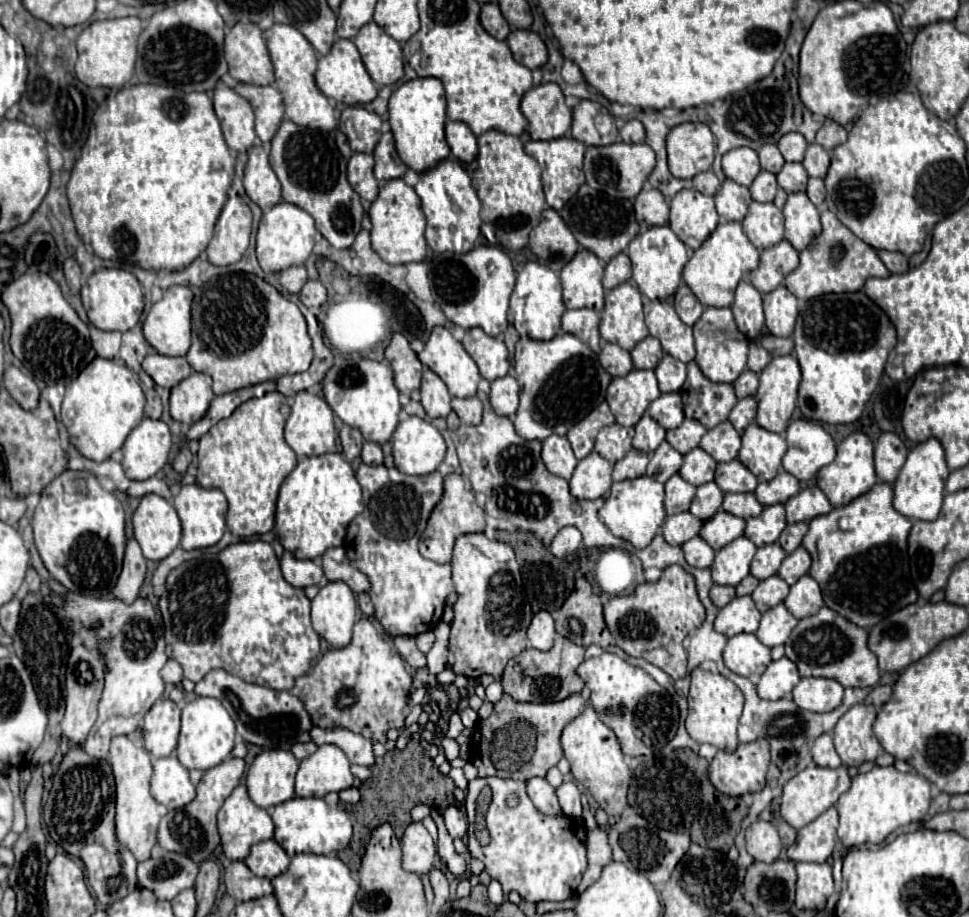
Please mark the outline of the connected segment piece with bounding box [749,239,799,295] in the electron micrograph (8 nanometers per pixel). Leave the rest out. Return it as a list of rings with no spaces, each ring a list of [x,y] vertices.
[[[783,239],[775,247],[761,251],[761,263],[757,269],[749,273],[749,281],[755,285],[759,293],[765,295],[779,287],[797,265],[797,251],[791,247],[791,243],[787,243],[787,239]]]

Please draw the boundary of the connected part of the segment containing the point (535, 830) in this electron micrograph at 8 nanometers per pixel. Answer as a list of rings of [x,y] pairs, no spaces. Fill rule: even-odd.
[[[485,777],[485,779],[473,779],[469,781],[467,789],[467,817],[469,817],[469,853],[471,857],[477,857],[485,863],[485,871],[491,875],[491,879],[497,879],[503,885],[503,891],[517,891],[525,901],[565,901],[569,899],[587,869],[587,857],[585,857],[585,841],[587,833],[581,827],[579,821],[573,817],[547,817],[539,813],[525,791],[525,781],[515,779],[501,779],[501,777]],[[489,785],[493,789],[493,801],[487,811],[487,829],[491,833],[489,845],[479,845],[475,839],[475,799],[479,791]],[[509,793],[521,795],[521,803],[515,809],[509,809],[505,805],[505,799]]]

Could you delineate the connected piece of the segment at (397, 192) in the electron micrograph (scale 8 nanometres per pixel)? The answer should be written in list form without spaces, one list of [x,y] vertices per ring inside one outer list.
[[[389,179],[381,185],[377,199],[369,207],[369,219],[373,223],[371,229],[371,247],[379,253],[379,257],[387,263],[413,263],[423,261],[425,257],[425,215],[421,209],[421,201],[413,187],[409,187],[403,179]]]

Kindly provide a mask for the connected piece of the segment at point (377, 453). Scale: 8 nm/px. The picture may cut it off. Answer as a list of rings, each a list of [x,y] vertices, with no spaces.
[[[365,441],[365,443],[363,443],[363,451],[361,451],[361,459],[363,459],[363,463],[367,463],[367,465],[381,465],[381,463],[383,463],[381,447],[379,447],[377,443]]]

